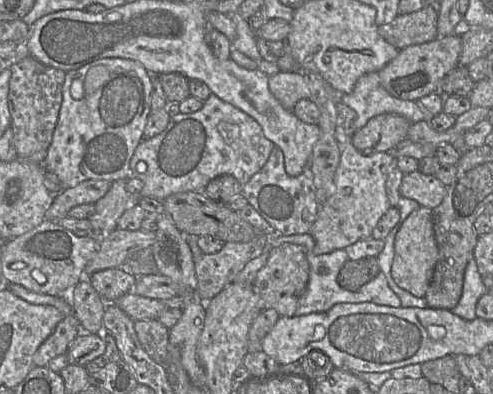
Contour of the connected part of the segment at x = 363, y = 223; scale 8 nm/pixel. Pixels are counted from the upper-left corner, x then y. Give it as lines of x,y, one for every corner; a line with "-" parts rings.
339,101
336,107
337,125
344,128
344,134
340,138
341,158
335,172
334,192
320,206
309,232
315,241
315,255
345,249
361,239
372,236
376,224
391,207
386,192
386,181
390,171
397,165
397,158
389,152
378,152
369,156
360,153
352,144
356,112
342,101

